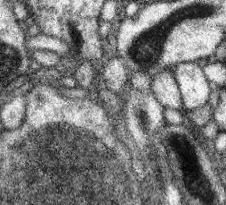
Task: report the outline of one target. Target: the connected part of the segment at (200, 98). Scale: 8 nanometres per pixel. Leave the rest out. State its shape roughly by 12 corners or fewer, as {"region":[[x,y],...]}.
{"region":[[198,62],[171,70],[187,112],[203,108],[210,96]]}

